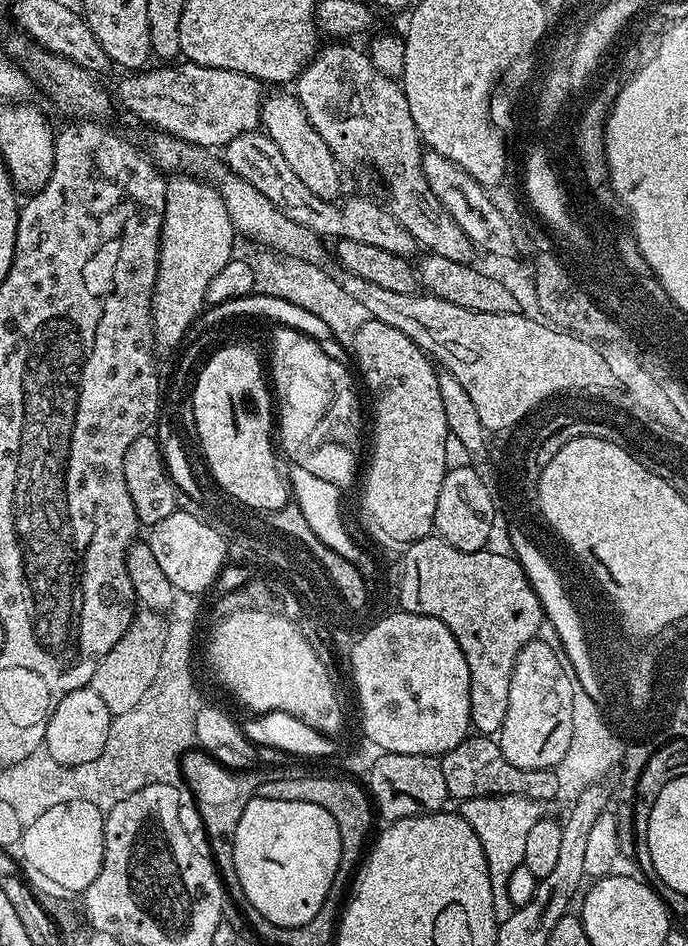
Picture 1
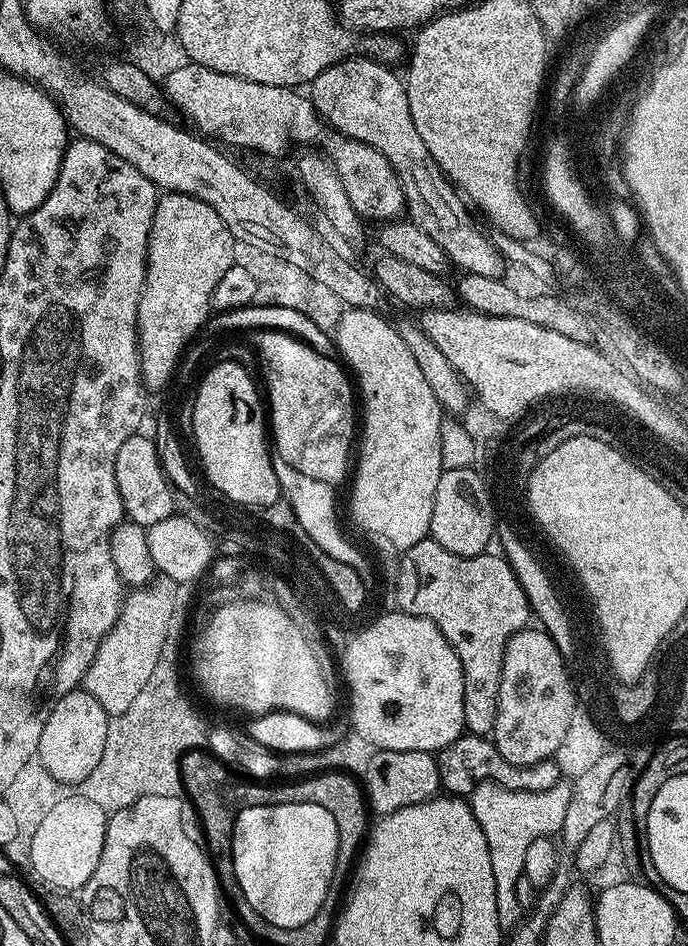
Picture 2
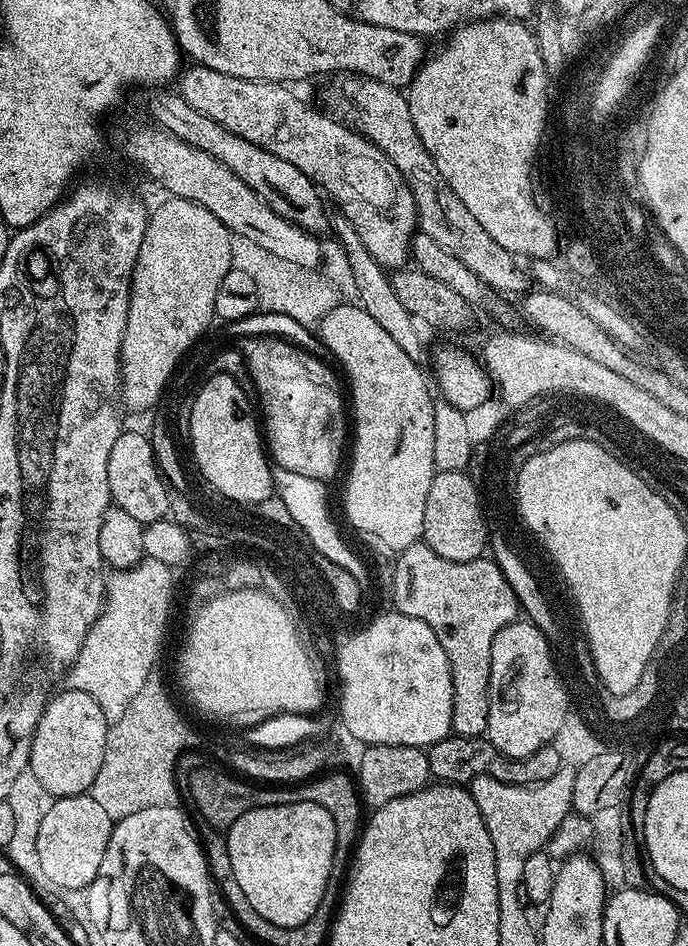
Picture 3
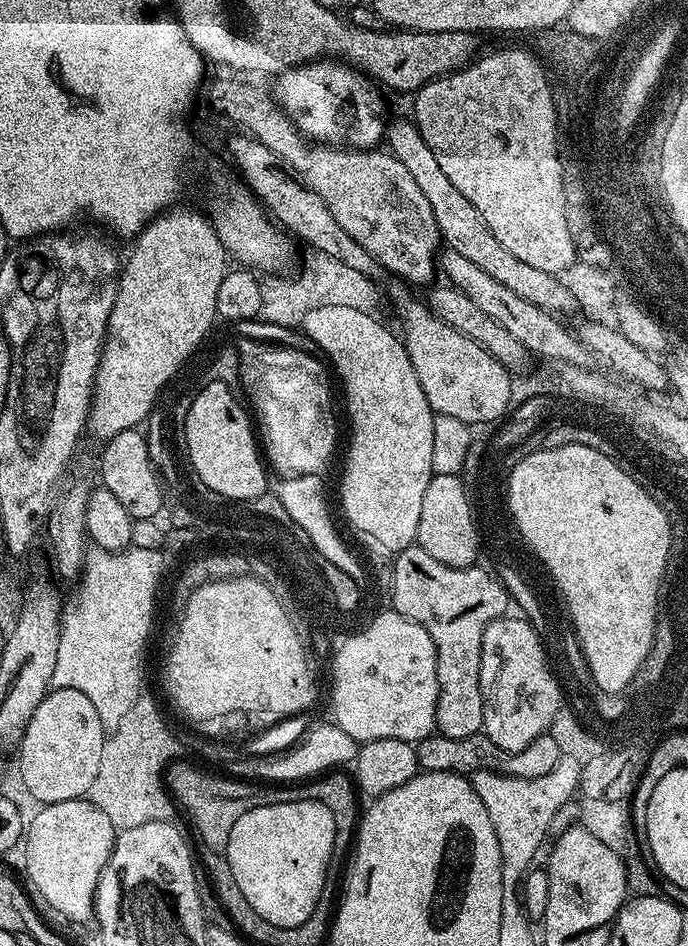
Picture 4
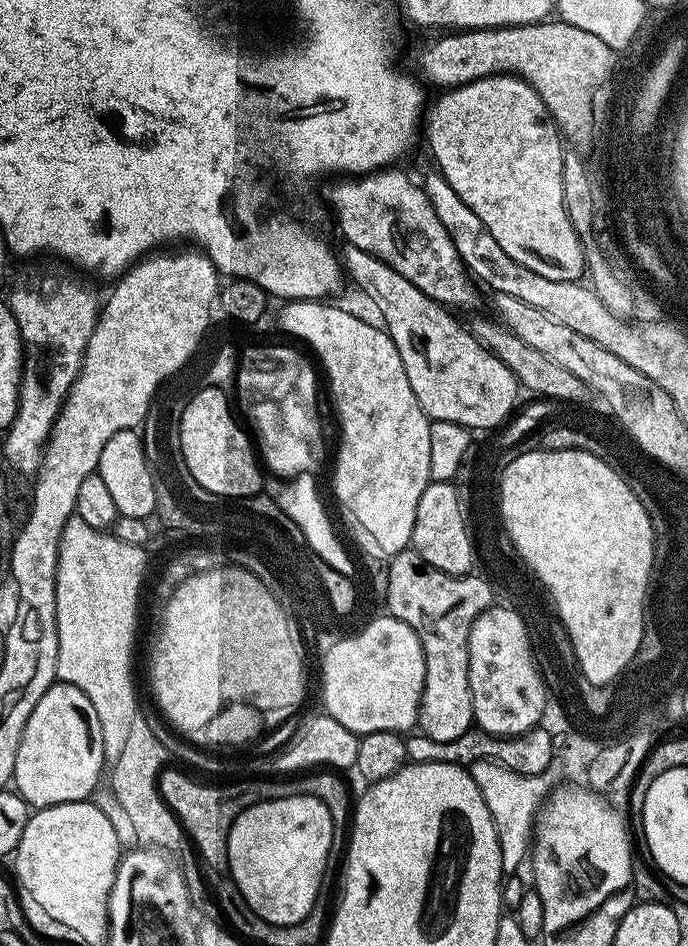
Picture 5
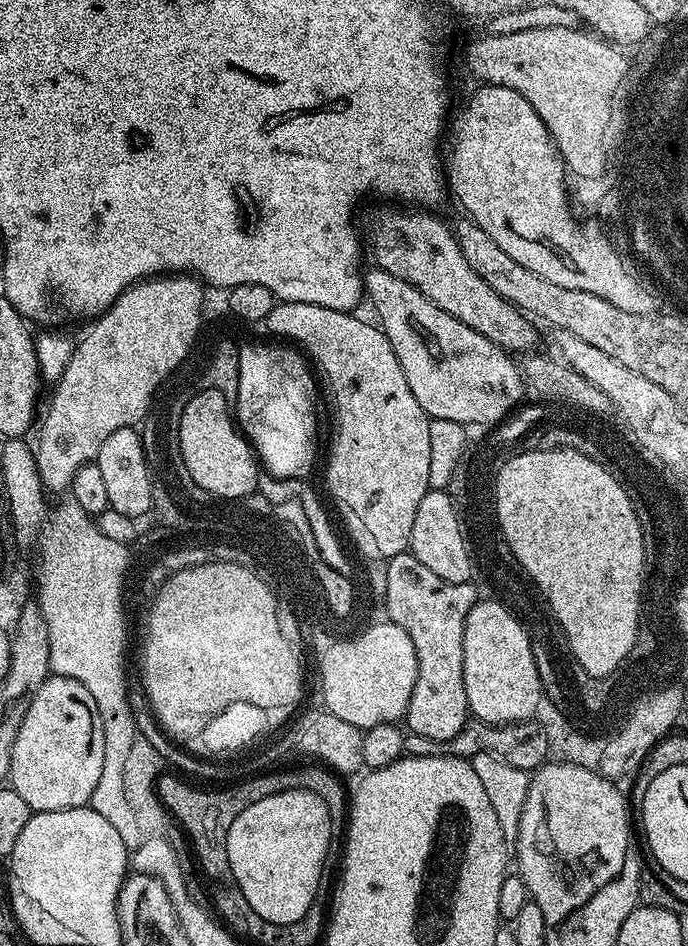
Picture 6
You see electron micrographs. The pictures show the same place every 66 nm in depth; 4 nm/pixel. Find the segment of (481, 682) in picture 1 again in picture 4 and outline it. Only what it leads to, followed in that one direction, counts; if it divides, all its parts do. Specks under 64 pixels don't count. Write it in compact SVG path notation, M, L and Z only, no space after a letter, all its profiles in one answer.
M419 546L403 548L395 553L396 565L392 568L390 582L394 586L396 603L400 614L410 615L420 620L426 627L426 634L432 632L432 640L436 641L436 661L438 662L438 706L436 707L436 727L439 735L446 738L470 738L477 735L484 727L484 699L480 685L480 667L482 666L482 634L490 622L505 615L510 608L507 590L495 575L492 576L481 566L470 568L451 568L438 558L426 554Z

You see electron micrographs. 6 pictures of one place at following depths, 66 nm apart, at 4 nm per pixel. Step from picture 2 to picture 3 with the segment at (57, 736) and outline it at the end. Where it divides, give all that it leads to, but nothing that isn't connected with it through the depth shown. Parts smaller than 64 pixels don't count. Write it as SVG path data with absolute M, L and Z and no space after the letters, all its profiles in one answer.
M63 690L49 699L42 718L32 735L28 768L49 797L79 796L87 793L102 765L109 720L102 714L102 706L85 692Z

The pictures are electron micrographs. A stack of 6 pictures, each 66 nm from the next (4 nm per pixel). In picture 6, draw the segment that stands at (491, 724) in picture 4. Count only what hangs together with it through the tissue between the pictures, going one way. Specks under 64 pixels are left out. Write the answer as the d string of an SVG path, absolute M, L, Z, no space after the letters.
M477 599L476 605L470 610L470 614L466 614L466 630L462 634L462 678L466 682L466 702L468 703L469 713L475 719L486 722L487 724L511 724L513 717L527 716L528 712L535 708L537 698L536 674L533 672L533 663L535 661L534 654L531 652L530 641L528 639L529 629L507 608L507 603L499 604L496 600Z

